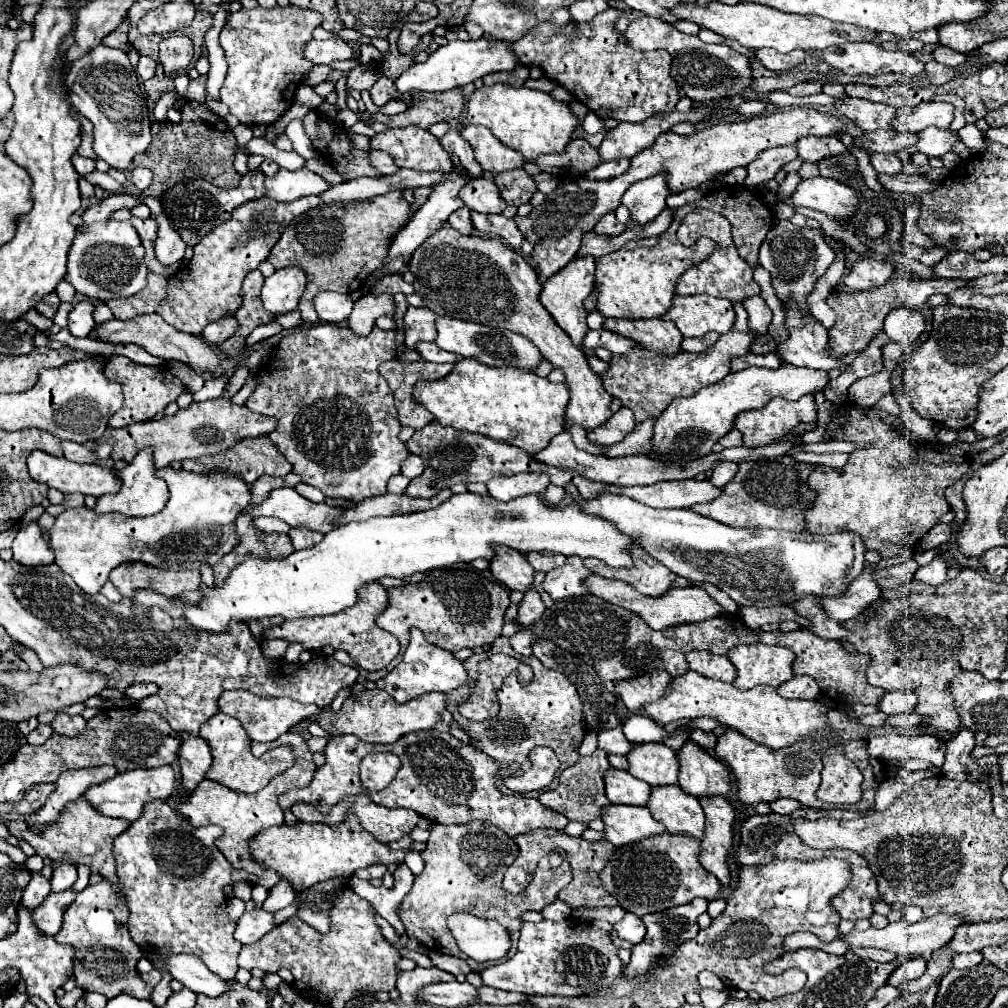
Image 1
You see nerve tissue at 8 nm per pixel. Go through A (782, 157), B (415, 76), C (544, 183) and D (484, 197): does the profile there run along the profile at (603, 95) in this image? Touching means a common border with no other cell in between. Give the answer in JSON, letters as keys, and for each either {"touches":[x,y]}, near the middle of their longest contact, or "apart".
{"A":"apart","B":{"touches":[515,53]},"C":"apart","D":"apart"}

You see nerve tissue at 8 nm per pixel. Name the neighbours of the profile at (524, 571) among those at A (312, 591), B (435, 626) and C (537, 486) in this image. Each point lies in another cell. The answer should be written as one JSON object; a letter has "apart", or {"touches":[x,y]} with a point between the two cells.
{"A":{"touches":[504,546]},"B":{"touches":[501,583]},"C":"apart"}

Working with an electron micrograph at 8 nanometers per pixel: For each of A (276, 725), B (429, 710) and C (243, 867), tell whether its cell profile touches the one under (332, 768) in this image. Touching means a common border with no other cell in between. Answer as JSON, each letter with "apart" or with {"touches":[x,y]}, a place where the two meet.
{"A":"apart","B":{"touches":[353,735]},"C":{"touches":[295,788]}}

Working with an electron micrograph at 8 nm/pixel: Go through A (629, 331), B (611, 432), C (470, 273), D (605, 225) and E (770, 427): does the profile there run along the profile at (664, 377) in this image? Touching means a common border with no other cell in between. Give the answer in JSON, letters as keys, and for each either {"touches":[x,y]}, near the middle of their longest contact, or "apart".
{"A":{"touches":[658,353]},"B":{"touches":[631,411]},"C":{"touches":[604,387]},"D":"apart","E":"apart"}

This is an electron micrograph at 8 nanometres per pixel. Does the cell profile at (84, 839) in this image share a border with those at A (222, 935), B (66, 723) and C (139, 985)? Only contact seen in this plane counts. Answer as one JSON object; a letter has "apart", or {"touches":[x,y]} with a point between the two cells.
{"A":{"touches":[112,855]},"B":"apart","C":{"touches":[109,882]}}

